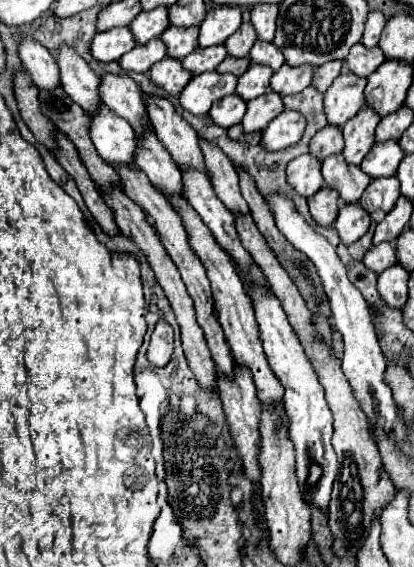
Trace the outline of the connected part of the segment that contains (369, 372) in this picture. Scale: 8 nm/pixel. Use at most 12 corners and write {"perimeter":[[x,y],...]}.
{"perimeter":[[272,198],[276,226],[318,268],[344,338],[342,370],[374,432],[396,420],[388,362],[336,250]]}

